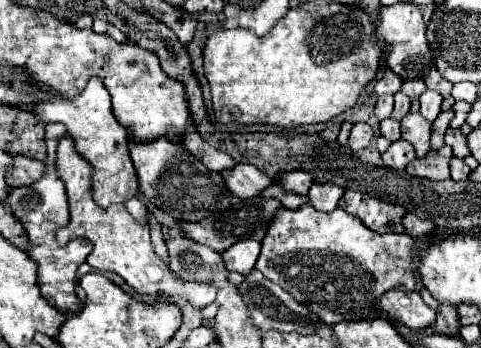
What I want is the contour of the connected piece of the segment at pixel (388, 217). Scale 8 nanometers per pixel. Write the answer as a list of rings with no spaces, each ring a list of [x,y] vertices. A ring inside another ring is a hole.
[[[345,191],[345,195],[341,197],[339,207],[345,209],[347,213],[359,217],[361,223],[365,227],[369,227],[371,231],[377,231],[377,233],[389,233],[389,231],[403,233],[405,231],[403,225],[401,225],[405,209],[383,203],[383,201],[373,199],[365,193]]]

